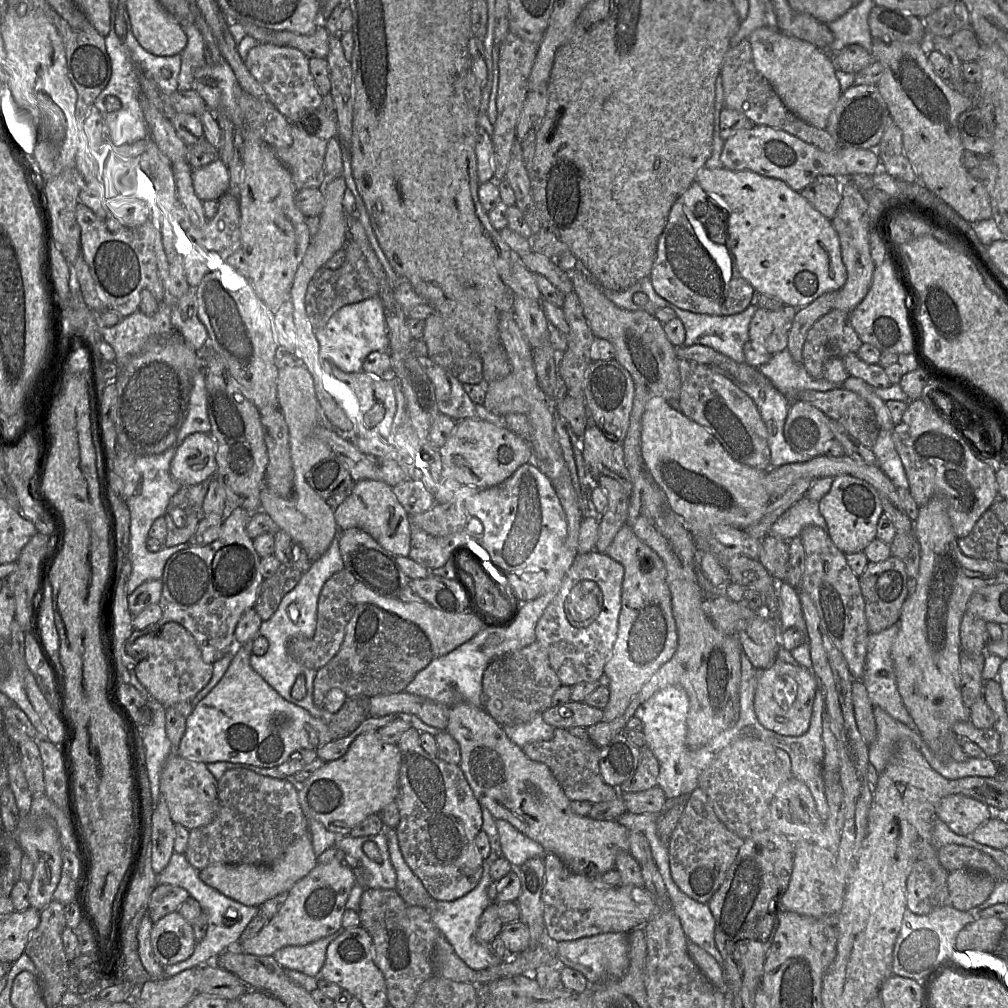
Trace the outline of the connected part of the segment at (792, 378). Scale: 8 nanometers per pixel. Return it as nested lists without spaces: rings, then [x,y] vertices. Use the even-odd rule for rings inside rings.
[[[788,350],[774,354],[758,371],[767,377],[782,395],[794,401],[798,392],[803,390],[829,391],[841,388],[825,378],[814,378],[806,370],[803,363],[796,362]]]

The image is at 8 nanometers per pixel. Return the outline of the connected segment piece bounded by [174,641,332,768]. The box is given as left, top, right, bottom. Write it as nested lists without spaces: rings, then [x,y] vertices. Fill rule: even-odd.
[[[253,641],[236,644],[234,657],[222,679],[187,717],[186,730],[178,748],[174,750],[175,754],[205,764],[231,762],[260,768],[274,768],[288,761],[301,749],[317,750],[332,741],[327,723],[284,699],[251,668],[252,643]]]

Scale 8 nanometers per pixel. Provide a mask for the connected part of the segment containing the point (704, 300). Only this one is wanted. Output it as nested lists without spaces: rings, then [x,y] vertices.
[[[697,182],[676,200],[658,239],[650,280],[659,296],[682,310],[712,316],[733,315],[750,305],[754,288],[739,273],[734,256],[725,246],[724,232],[719,244],[714,244],[709,241],[700,219],[691,224],[684,213],[685,206],[698,212],[708,204],[720,207],[717,199],[709,199]]]

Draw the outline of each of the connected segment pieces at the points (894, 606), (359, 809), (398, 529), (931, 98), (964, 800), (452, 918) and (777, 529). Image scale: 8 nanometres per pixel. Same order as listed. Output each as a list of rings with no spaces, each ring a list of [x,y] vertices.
[[[890,556],[885,561],[869,562],[859,577],[859,585],[865,601],[865,616],[870,634],[879,633],[898,623],[901,609],[908,596],[904,560]]]
[[[377,731],[359,735],[348,751],[339,759],[325,763],[311,775],[299,791],[299,803],[307,818],[319,821],[327,830],[338,836],[350,836],[351,831],[368,816],[380,813],[398,796],[398,778],[401,753],[396,744],[383,742]]]
[[[383,480],[356,482],[351,494],[334,510],[339,530],[358,527],[369,533],[384,549],[395,556],[409,556],[412,516],[399,502],[393,488]]]
[[[873,39],[871,55],[875,61],[882,65],[883,72],[876,86],[887,105],[892,121],[902,132],[903,150],[914,168],[918,180],[967,222],[975,223],[992,218],[992,207],[987,187],[975,180],[962,163],[965,150],[958,129],[958,117],[964,111],[975,106],[973,99],[960,93],[935,73],[928,60],[928,45],[926,44],[885,43],[879,39]]]
[[[962,795],[944,797],[936,807],[936,818],[960,836],[972,834],[993,816],[995,812],[985,803]]]
[[[490,853],[489,857],[484,860],[482,877],[473,891],[452,902],[436,900],[433,910],[428,910],[439,933],[452,945],[457,956],[465,962],[468,967],[474,970],[493,967],[513,957],[512,955],[507,955],[506,958],[500,958],[491,951],[489,945],[479,943],[476,939],[478,920],[490,905],[487,894],[488,888],[492,883],[490,867],[498,858],[496,853]]]
[[[803,496],[772,525],[770,534],[790,541],[800,537],[806,526],[818,526],[826,530],[827,525],[819,511],[819,502]]]

